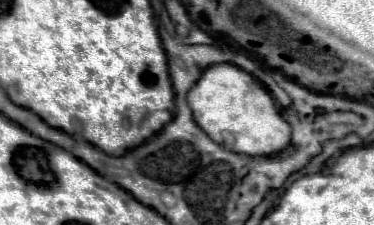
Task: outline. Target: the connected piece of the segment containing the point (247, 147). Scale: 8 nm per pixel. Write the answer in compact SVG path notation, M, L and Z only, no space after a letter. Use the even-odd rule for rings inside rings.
M232 63L206 67L198 83L188 91L186 101L194 113L194 121L210 139L228 151L252 157L270 157L290 145L290 125L278 113L272 95L258 79Z

